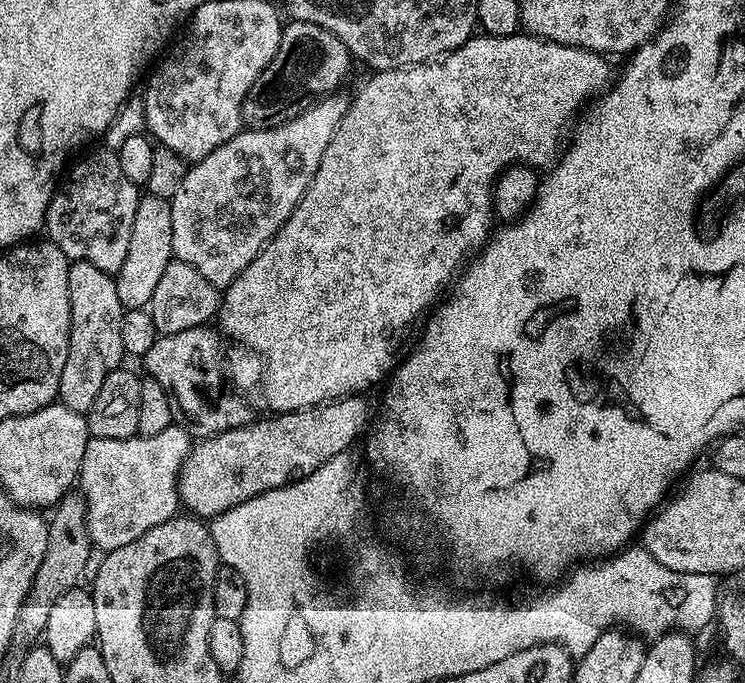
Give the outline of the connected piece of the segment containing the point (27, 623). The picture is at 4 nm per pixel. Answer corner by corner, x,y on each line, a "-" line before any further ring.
69,494
62,497
60,503
55,505
53,512
56,513
50,516
48,520
48,545
46,546
46,554
42,558
42,566
38,566
38,574
34,574
34,582
28,592
28,597
20,605
18,622
12,635
12,643
16,646
19,646
19,644
32,646
43,637
46,630
46,617
50,614
50,606
54,606
54,602
58,602
58,598
62,598
62,594
66,594
66,590
75,588
81,583
86,570
86,562
94,550
93,542
88,536
88,519
84,516
86,514
86,506
84,505
83,496

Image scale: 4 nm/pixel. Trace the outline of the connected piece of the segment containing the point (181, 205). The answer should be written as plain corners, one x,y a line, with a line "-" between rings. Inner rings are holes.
340,92
321,96
290,122
273,128
241,130
230,142
195,161
171,200
173,257
186,262
186,266
194,266
215,288
229,288
274,238
302,194
306,194
349,103
349,97

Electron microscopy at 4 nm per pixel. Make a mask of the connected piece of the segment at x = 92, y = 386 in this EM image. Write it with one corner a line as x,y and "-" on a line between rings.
73,260
68,266
70,278
70,346
66,354
66,366
62,366
62,382
60,383
59,403
70,410
87,414
90,406
94,406
94,398
98,398
98,390
102,390
102,382
115,368
121,367
125,359
122,346
122,318
126,309
118,302
118,286
116,277
106,270
98,270
98,266
90,266
90,262

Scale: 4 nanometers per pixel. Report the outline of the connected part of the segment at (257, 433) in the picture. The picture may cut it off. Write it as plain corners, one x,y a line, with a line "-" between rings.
353,394
313,408
281,412
268,418
272,420
256,418
246,428
226,430
193,443
180,471
181,505
193,517
215,518
258,494
266,494
266,490
314,474
318,466
351,449
368,420
368,404
364,399
363,395

